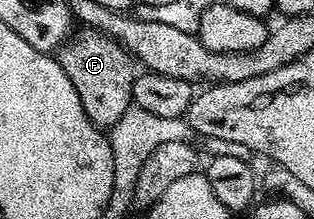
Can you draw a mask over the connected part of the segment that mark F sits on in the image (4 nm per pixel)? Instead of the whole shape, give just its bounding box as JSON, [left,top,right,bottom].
[59,28,135,128]

